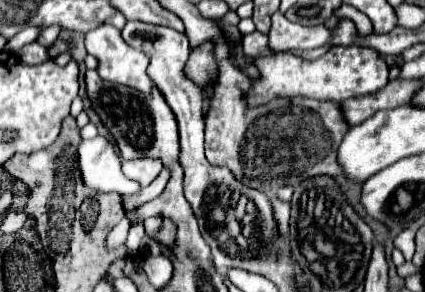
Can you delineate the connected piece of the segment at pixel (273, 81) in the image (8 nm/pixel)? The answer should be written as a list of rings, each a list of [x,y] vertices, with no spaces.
[[[334,46],[322,58],[312,62],[304,62],[294,54],[256,58],[254,62],[262,78],[252,80],[254,94],[248,94],[250,102],[262,102],[262,98],[274,98],[274,96],[298,96],[298,94],[342,102],[346,98],[378,92],[388,82],[386,62],[376,50],[364,48],[364,46]]]

